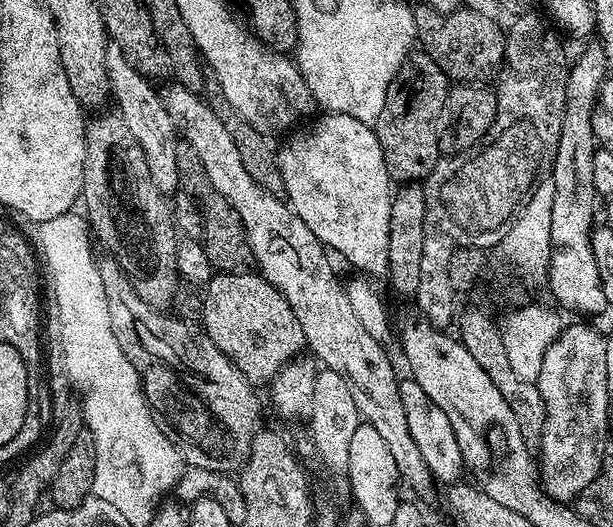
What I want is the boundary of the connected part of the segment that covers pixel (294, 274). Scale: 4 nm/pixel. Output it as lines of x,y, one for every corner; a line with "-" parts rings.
171,82
167,89
162,89
161,95
165,110
169,110
169,118
173,118
182,143
193,146
197,158
201,158
201,166
205,166
205,174
209,174
213,190
217,190
217,194
221,194
221,198
225,198
225,202
229,202
229,206
233,206
233,210
241,214
241,222
245,226
245,234
255,255
254,263
258,271
282,294
285,302
289,302
293,314
297,314
297,322
301,322
306,347
314,359
324,369
340,372
348,380
360,417
371,424
373,430
378,430
383,441
389,445
389,451
397,462
400,479
405,482
407,480
417,493
427,493
431,484
433,485
433,477
421,457
421,450
417,450
417,442
413,442
413,434
409,434
409,422
405,422
405,408
399,401
400,377
395,377
395,368
391,365
386,350
382,348
384,345
377,338
373,338
373,334
369,334
365,326
361,326
361,318
353,311
353,306
349,306
344,281
341,282
335,277
335,268
331,265
332,257
328,249
315,237
313,230
309,230
309,226
301,222
301,218
290,204
280,197
270,196
264,188
257,186
257,182
253,182
253,178
249,178
249,170
245,170
244,164
241,163
241,153
237,151
233,137
229,130
225,130
221,118
213,114
202,95
185,90
185,86
178,82

